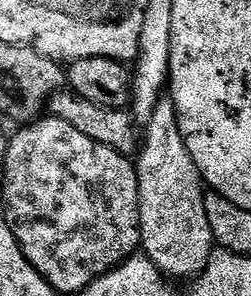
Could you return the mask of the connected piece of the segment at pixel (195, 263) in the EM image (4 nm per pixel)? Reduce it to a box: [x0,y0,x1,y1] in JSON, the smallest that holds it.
[136,97,214,280]

